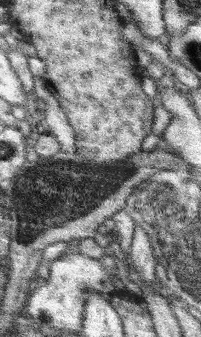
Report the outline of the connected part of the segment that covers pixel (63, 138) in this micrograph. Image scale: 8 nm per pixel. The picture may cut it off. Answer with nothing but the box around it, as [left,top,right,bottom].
[34,75,77,151]

